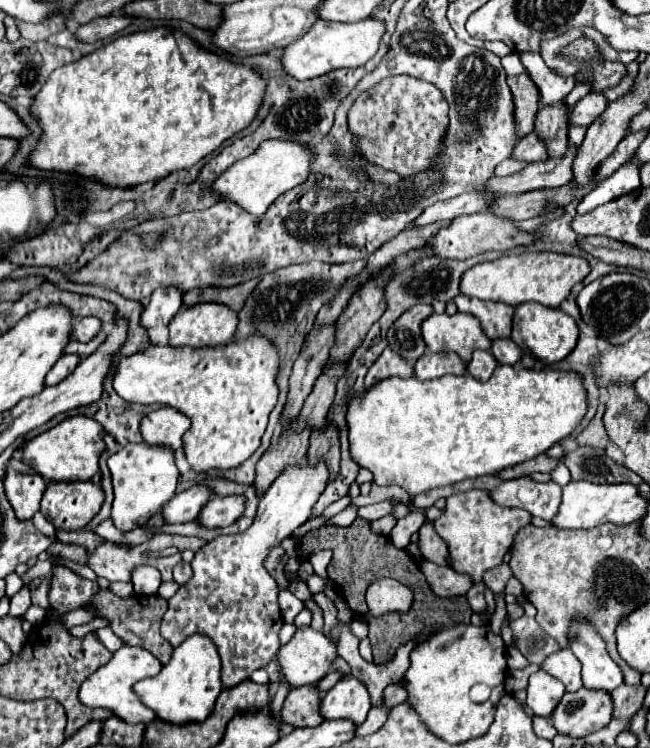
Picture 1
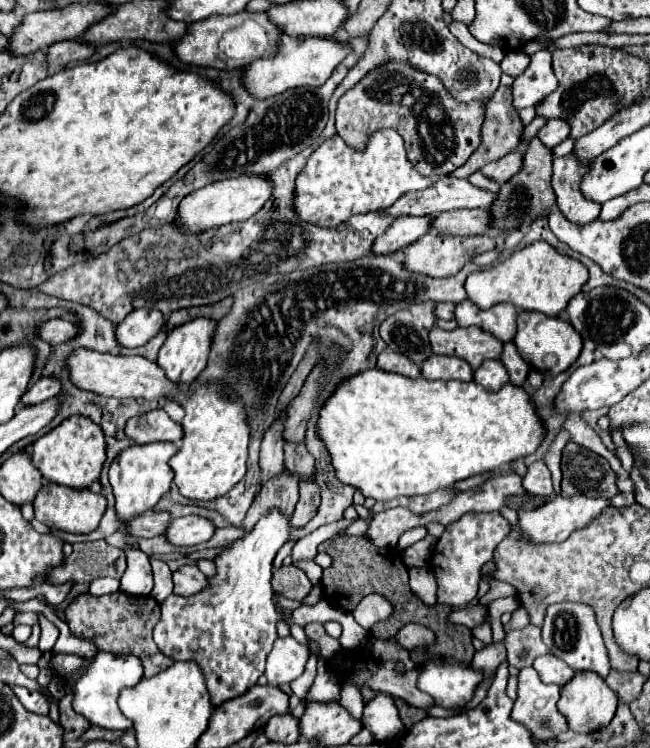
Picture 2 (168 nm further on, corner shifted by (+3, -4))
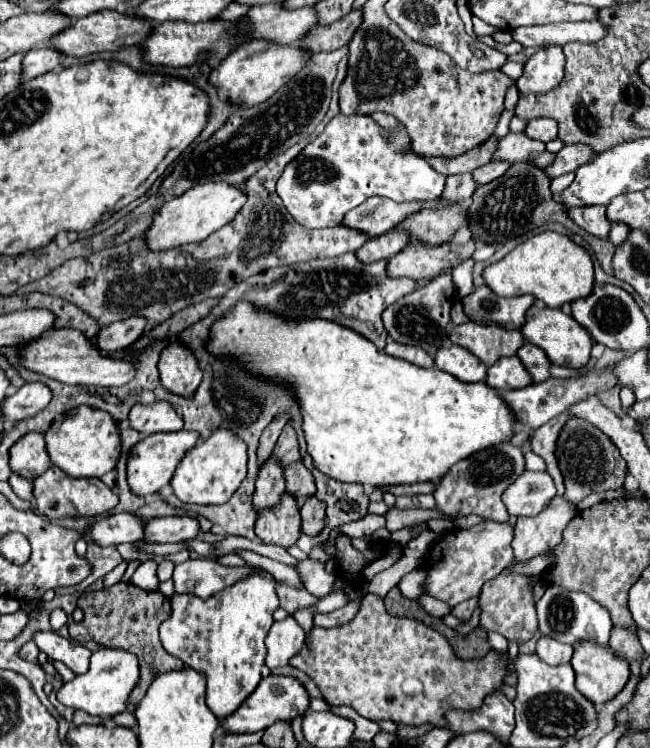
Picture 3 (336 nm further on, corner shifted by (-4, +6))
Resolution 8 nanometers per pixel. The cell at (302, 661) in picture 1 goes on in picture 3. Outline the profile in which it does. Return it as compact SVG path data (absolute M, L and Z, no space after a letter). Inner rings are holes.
M285 617L283 621L275 621L265 637L265 645L267 645L265 665L269 669L287 665L287 661L295 653L299 653L303 643L305 643L305 631L293 617Z

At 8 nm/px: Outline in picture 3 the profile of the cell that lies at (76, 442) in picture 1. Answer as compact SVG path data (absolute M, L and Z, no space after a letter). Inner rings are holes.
M77 407L67 413L59 425L45 433L45 441L51 463L63 469L69 477L101 477L115 469L121 455L121 437L115 419L93 407Z

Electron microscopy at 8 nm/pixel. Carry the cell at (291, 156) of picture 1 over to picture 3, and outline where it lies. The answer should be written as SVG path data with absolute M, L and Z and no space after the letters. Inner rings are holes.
M197 185L189 191L185 191L181 197L175 197L167 203L163 203L151 221L151 227L145 231L143 239L147 249L161 251L161 249L173 249L185 243L199 243L205 237L209 237L213 231L227 225L235 213L243 207L243 191L231 185Z

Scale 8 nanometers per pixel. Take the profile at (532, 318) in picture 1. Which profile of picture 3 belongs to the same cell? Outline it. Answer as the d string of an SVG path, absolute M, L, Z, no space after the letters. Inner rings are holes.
M533 305L527 311L527 323L521 329L525 341L541 347L547 357L551 359L553 365L563 365L563 367L571 367L571 369L581 369L587 365L589 355L591 355L591 335L571 317L565 315L561 309L551 309L551 307L541 307L541 305Z

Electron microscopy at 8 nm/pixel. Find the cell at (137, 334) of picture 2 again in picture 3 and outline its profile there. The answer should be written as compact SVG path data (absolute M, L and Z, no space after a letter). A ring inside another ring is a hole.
M129 317L125 321L117 321L115 325L105 325L95 337L95 347L107 353L123 351L145 333L145 327L147 321L143 321L143 317Z

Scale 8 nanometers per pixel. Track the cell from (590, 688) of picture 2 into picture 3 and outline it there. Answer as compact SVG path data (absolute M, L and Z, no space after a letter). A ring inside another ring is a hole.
M577 641L573 647L575 647L575 653L573 653L571 665L573 665L575 675L577 675L577 681L575 681L577 689L585 697L591 697L591 701L595 701L597 707L605 705L627 683L627 679L631 675L629 663L623 657L619 657L609 645L597 645L591 641Z

